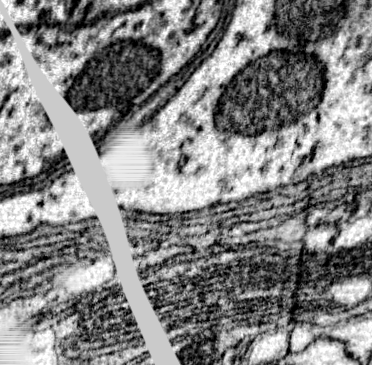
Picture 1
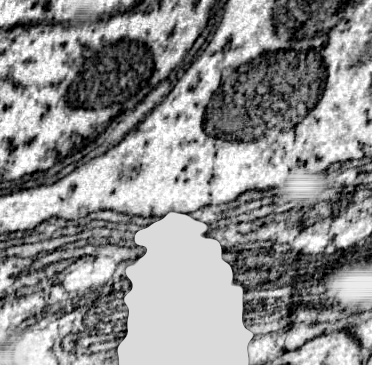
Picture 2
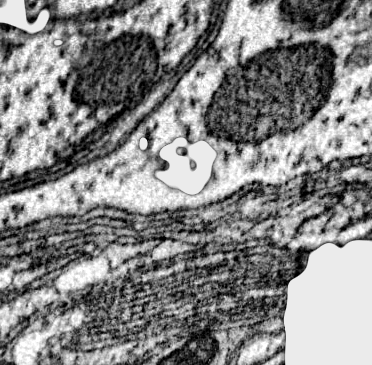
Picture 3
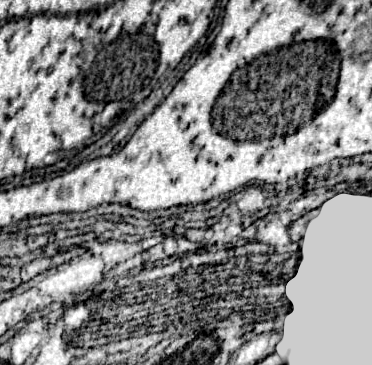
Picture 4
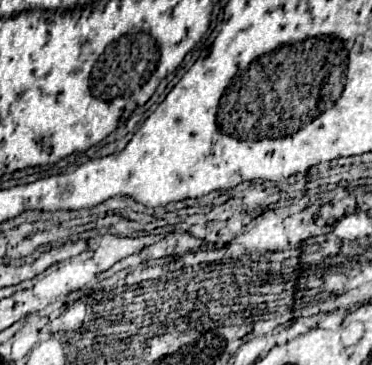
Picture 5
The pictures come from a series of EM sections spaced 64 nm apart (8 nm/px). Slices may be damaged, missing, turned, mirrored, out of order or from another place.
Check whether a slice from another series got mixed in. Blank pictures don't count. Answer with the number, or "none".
none

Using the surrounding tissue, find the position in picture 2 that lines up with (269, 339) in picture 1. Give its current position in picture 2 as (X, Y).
(262, 342)

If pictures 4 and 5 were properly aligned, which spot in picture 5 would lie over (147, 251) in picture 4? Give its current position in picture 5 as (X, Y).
(147, 251)

